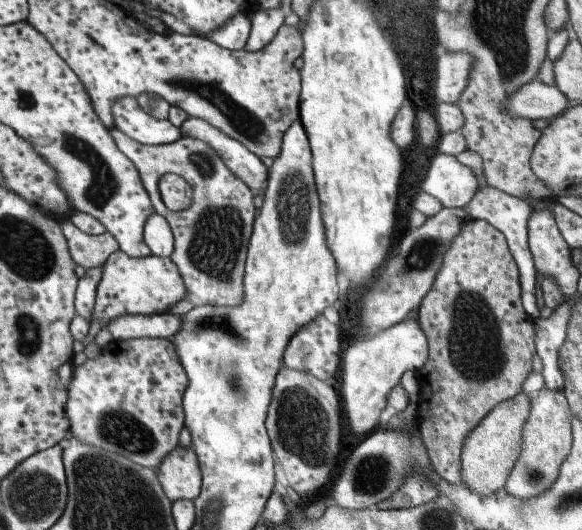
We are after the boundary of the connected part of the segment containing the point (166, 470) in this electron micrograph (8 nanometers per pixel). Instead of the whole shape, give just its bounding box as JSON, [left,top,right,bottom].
[158,446,203,501]

